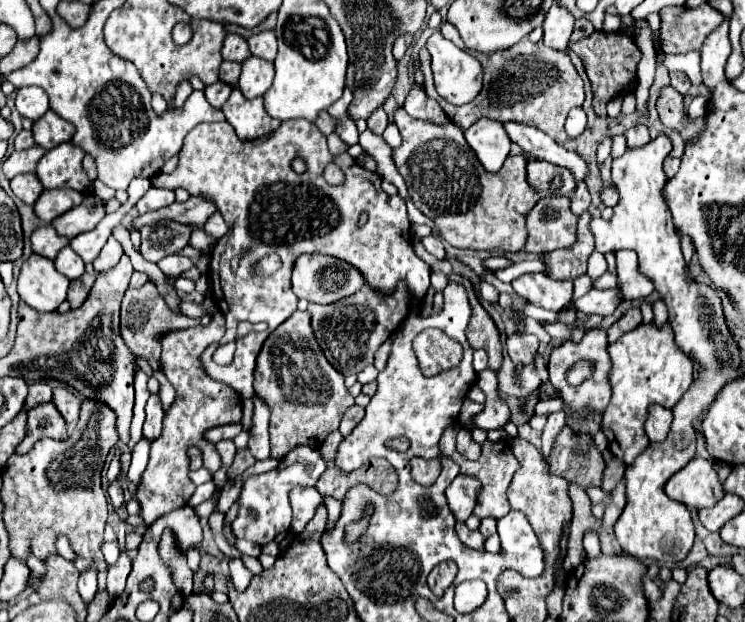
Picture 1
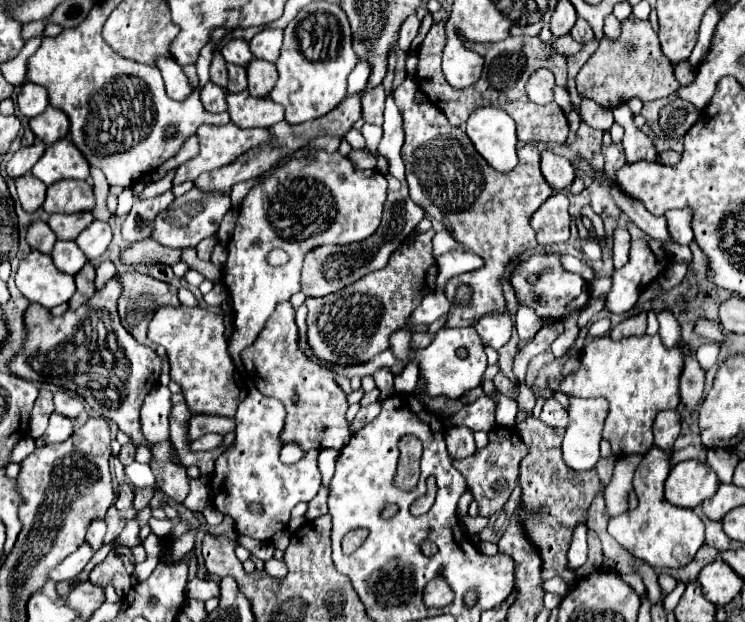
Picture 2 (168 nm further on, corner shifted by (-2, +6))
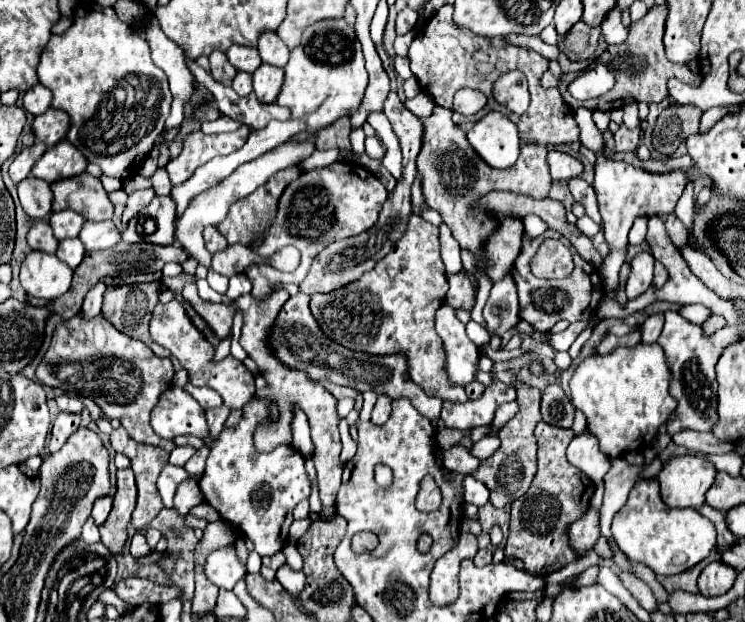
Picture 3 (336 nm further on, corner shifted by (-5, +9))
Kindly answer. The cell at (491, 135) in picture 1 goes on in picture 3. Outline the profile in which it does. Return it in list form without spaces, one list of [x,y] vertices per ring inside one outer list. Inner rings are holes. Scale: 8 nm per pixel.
[[[491,111],[481,117],[467,133],[473,149],[495,169],[513,167],[519,159],[519,129],[517,125],[499,111]]]

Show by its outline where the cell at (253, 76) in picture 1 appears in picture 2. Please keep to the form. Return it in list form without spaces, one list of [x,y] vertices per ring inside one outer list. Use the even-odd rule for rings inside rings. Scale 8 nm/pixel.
[[[252,60],[248,64],[248,92],[256,98],[266,98],[278,80],[278,70],[266,60]]]

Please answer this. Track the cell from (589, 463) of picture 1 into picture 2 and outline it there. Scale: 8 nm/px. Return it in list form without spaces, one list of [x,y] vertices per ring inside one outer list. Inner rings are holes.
[[[528,416],[524,422],[516,426],[520,438],[530,448],[530,454],[520,464],[520,524],[524,524],[524,532],[532,544],[538,544],[540,558],[544,560],[544,580],[552,576],[572,578],[566,570],[566,554],[572,542],[574,528],[586,522],[588,508],[600,488],[598,474],[590,472],[576,472],[562,462],[560,444],[565,434],[563,428],[550,428],[544,422]]]

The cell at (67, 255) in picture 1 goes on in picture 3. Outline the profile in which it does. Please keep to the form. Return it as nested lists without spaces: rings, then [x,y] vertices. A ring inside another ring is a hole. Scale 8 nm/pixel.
[[[63,239],[63,241],[59,241],[59,247],[57,247],[55,255],[63,263],[67,263],[71,269],[75,269],[85,257],[85,247],[79,239]]]

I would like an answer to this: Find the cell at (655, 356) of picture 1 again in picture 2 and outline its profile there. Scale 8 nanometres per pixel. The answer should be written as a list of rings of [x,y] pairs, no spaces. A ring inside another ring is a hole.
[[[608,336],[594,338],[588,342],[582,350],[580,366],[560,384],[560,392],[574,398],[606,398],[610,404],[606,426],[604,426],[604,440],[612,444],[612,450],[616,456],[622,454],[646,454],[652,448],[652,424],[660,410],[676,410],[680,396],[678,396],[678,378],[680,370],[684,366],[684,356],[680,348],[666,350],[660,336],[630,336],[624,340],[610,340]]]

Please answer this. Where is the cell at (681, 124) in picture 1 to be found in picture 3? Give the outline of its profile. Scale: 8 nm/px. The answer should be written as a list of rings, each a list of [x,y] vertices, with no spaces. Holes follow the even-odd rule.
[[[661,5],[661,7],[651,7],[649,13],[645,17],[641,17],[639,21],[631,23],[629,27],[629,37],[623,45],[609,45],[603,55],[601,55],[601,61],[607,65],[607,69],[615,75],[615,85],[611,91],[607,91],[605,95],[601,97],[595,97],[595,99],[587,99],[587,101],[575,101],[567,87],[569,83],[575,79],[573,73],[567,73],[563,75],[561,79],[561,85],[557,83],[557,79],[551,75],[551,71],[545,71],[541,75],[541,85],[543,87],[559,87],[565,103],[571,107],[571,109],[579,109],[579,107],[587,107],[591,111],[613,111],[613,109],[621,109],[623,105],[629,105],[629,103],[637,103],[637,101],[645,101],[645,103],[661,103],[665,97],[667,97],[667,79],[671,77],[677,77],[679,81],[683,83],[689,83],[689,85],[699,85],[701,81],[701,75],[695,75],[691,73],[685,65],[681,63],[671,63],[665,55],[665,47],[663,47],[663,21],[665,21],[665,15],[667,15],[667,5]]]

